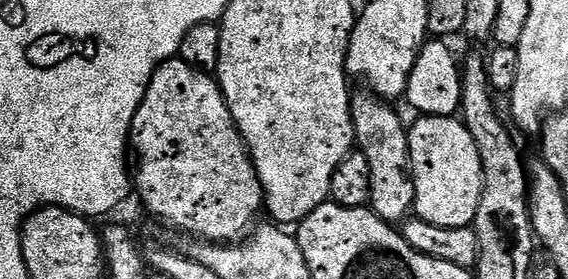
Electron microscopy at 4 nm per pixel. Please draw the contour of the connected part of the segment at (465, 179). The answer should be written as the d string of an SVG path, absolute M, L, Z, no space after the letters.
M425 115L417 118L418 122L408 129L410 138L410 172L414 179L414 208L417 220L427 221L436 227L471 227L476 219L476 207L480 207L480 195L482 194L482 168L480 167L480 151L476 151L476 143L472 135L468 135L465 125L457 116L452 117L428 117Z

